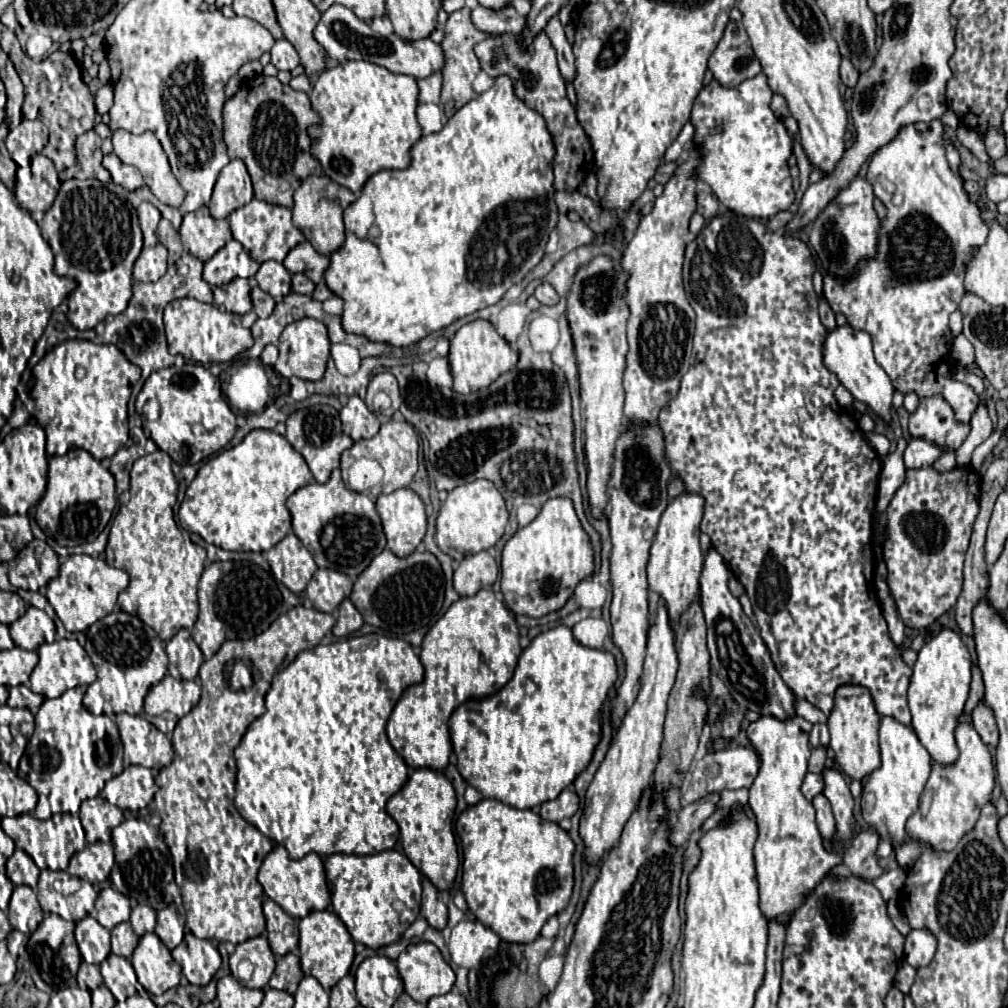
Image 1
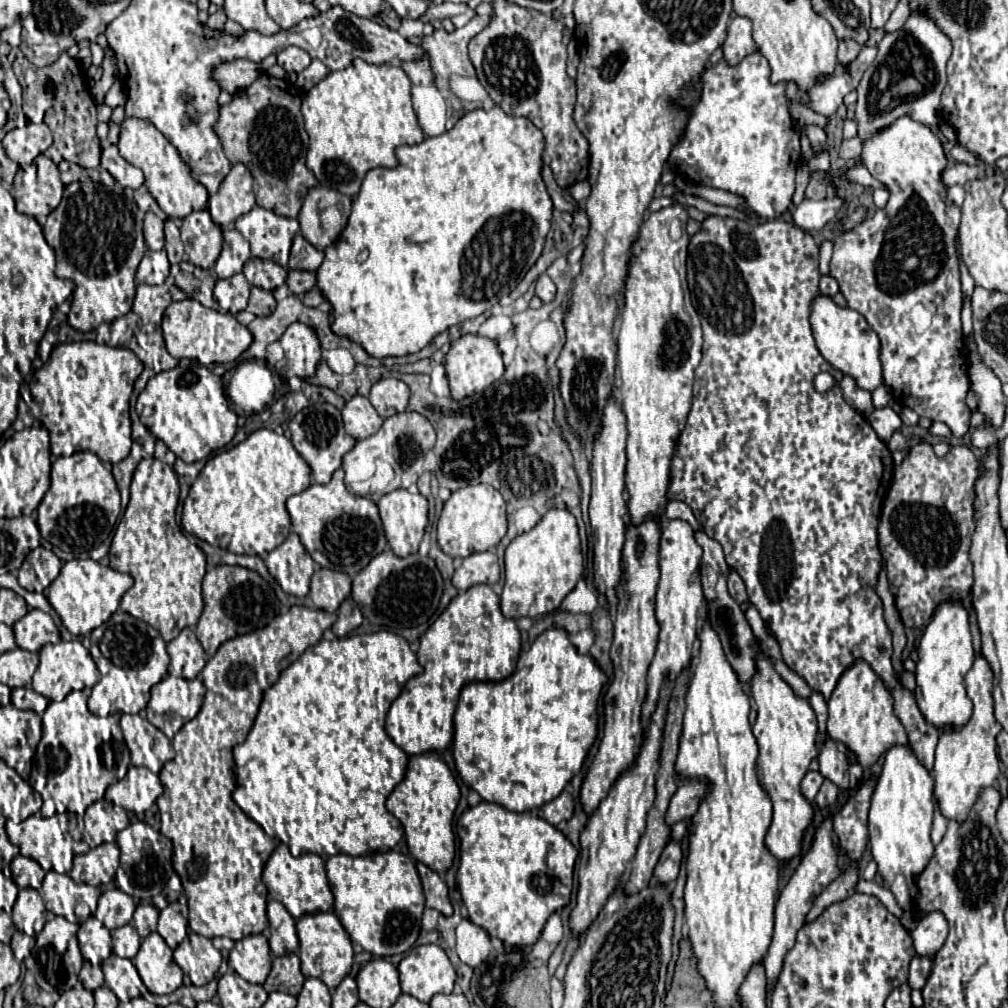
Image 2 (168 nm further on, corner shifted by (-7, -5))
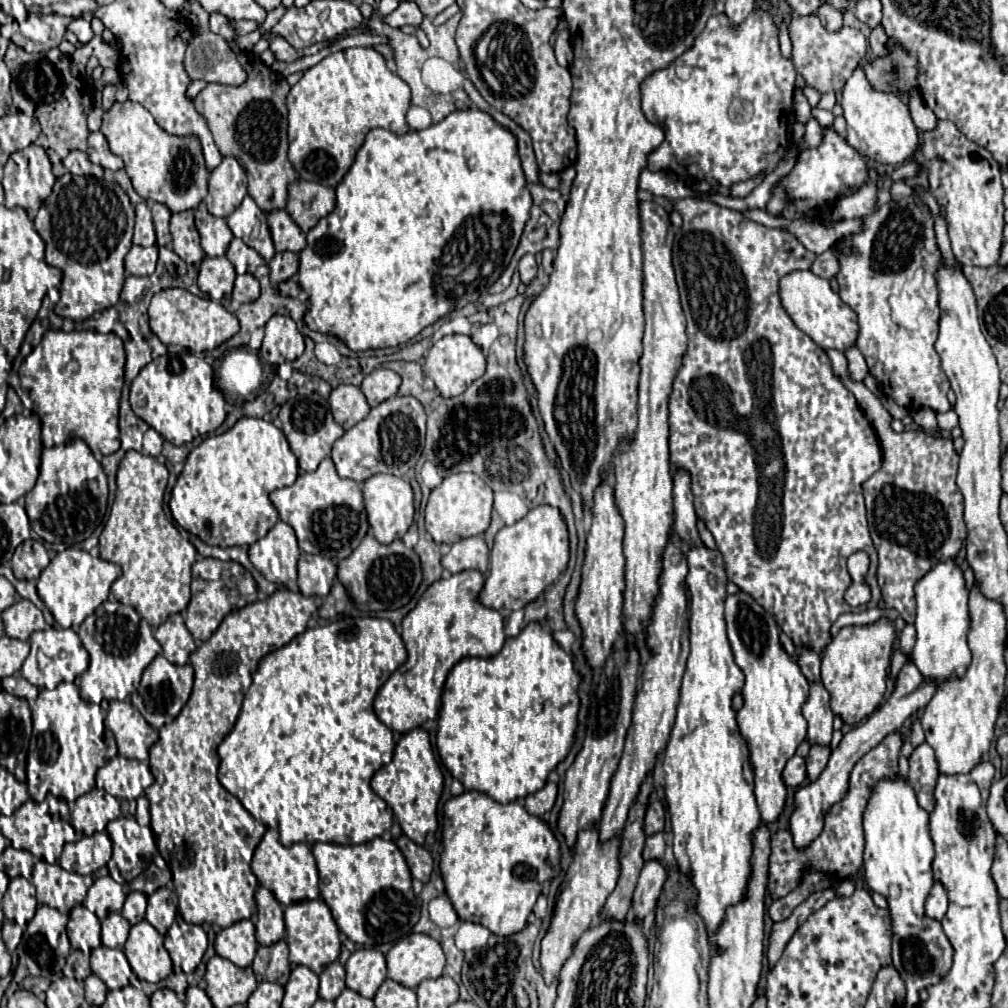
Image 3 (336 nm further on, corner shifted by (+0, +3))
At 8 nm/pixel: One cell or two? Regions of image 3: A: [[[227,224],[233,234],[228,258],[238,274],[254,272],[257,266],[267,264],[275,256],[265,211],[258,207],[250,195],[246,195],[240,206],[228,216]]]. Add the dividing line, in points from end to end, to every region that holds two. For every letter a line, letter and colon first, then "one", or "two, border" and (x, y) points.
A: two, border (233, 237), (239, 237), (266, 263)

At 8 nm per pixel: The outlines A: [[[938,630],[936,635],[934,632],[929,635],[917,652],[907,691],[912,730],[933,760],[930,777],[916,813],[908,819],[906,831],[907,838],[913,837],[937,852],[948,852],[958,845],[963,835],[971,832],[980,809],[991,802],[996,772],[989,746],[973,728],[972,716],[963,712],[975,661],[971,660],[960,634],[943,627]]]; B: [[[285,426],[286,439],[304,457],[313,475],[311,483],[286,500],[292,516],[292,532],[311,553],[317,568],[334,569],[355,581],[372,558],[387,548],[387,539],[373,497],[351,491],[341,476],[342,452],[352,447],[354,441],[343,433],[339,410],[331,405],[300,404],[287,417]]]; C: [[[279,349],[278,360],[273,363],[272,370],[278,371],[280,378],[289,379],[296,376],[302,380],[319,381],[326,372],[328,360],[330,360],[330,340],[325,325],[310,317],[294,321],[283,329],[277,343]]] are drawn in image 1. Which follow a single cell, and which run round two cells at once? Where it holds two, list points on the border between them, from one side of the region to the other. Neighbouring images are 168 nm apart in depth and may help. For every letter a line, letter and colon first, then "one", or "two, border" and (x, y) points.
A: two, border (963, 712), (958, 717), (953, 731), (958, 751), (957, 756), (949, 764), (932, 760)
B: two, border (338, 468), (334, 468), (324, 482), (313, 480)
C: one

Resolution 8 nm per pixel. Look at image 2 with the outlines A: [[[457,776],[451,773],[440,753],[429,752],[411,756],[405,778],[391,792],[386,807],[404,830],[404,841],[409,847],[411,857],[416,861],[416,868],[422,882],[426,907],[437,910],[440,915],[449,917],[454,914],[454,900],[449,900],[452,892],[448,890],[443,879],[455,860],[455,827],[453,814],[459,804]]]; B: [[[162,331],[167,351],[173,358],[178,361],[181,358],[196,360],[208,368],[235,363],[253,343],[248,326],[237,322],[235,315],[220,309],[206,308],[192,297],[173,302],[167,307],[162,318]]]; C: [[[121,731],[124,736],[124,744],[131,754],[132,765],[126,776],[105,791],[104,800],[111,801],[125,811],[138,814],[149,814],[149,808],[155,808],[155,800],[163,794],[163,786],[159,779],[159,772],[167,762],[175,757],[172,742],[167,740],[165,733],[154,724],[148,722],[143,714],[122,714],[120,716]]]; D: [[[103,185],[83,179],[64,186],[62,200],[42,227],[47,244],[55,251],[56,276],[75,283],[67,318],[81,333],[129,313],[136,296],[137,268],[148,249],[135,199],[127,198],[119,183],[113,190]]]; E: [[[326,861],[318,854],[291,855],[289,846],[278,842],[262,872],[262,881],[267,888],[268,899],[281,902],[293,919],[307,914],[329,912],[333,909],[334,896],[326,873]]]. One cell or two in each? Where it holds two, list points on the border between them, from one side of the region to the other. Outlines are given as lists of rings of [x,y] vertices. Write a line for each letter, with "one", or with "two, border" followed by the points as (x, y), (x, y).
A: two, border (416, 863), (419, 862), (427, 865), (442, 876)
B: one
C: two, border (132, 765), (144, 766), (158, 774)
D: one
E: one

